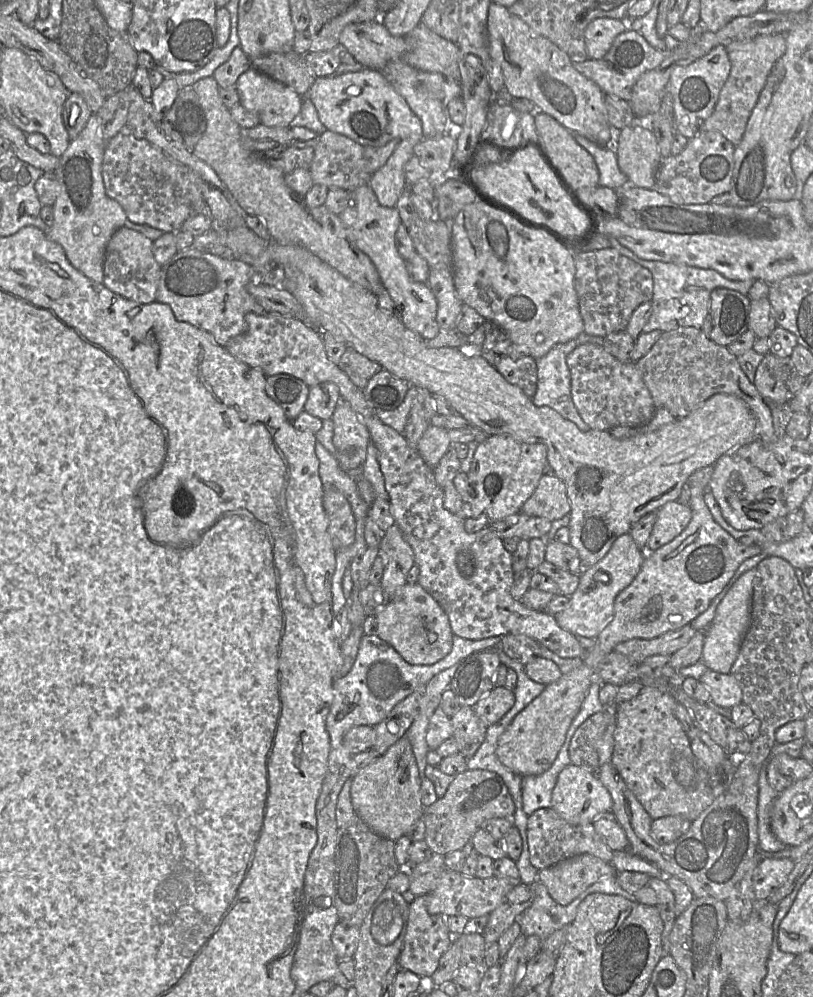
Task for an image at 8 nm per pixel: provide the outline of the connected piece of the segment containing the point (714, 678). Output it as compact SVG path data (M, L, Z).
M708 670L699 681L707 687L711 700L718 706L733 708L742 702L742 689L731 673Z

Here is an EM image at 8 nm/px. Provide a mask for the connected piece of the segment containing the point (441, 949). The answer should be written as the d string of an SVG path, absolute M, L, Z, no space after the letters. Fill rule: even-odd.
M417 896L409 904L409 917L398 964L403 970L411 971L422 978L430 978L439 965L441 956L453 942L453 934L446 925L446 916L431 915L427 911L425 896Z

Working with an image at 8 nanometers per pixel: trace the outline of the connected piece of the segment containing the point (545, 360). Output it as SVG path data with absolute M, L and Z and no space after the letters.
M577 340L555 345L545 356L535 359L538 368L538 384L531 398L536 406L549 406L563 417L574 422L581 431L590 426L583 420L571 393L571 373L567 356L578 346Z

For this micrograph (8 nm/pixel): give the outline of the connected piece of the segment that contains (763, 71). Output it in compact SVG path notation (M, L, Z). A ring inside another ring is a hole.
M764 34L747 41L733 42L726 49L731 63L730 73L712 115L702 122L701 127L720 132L736 146L743 137L749 117L772 67L786 51L786 39L784 34Z

